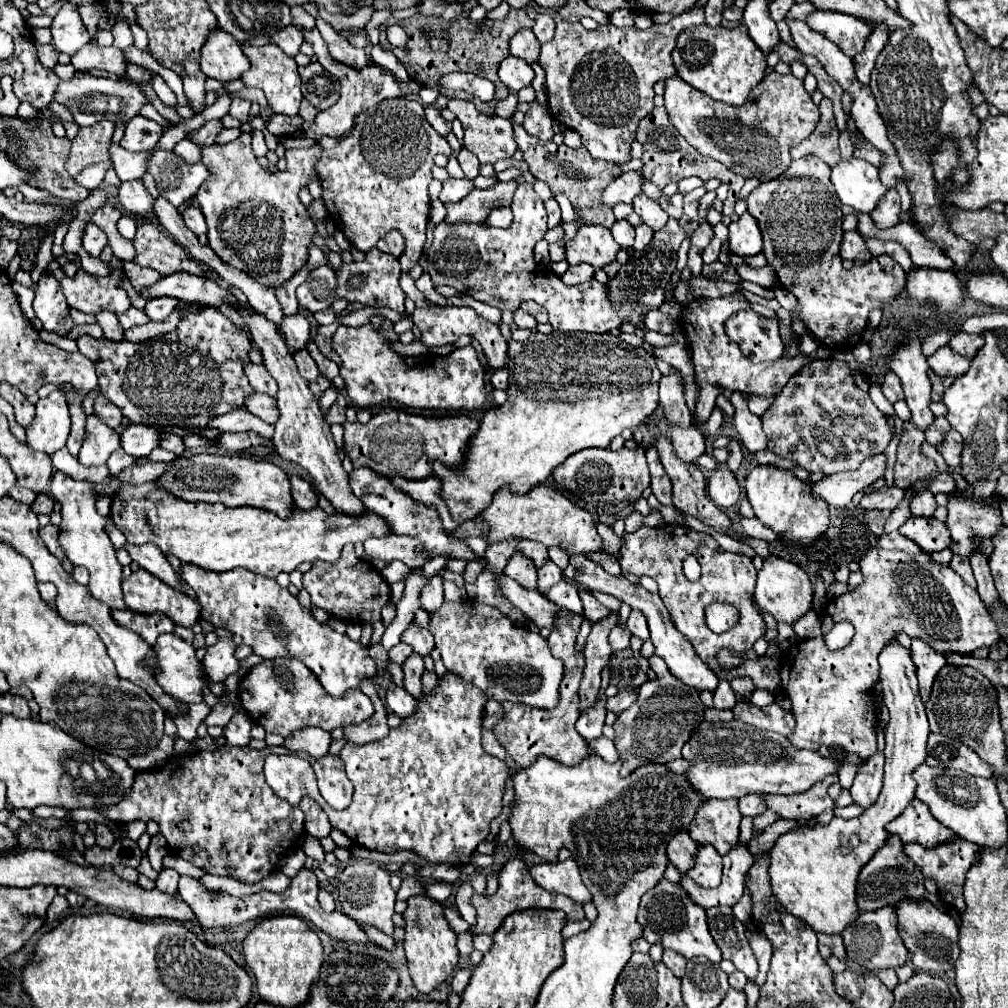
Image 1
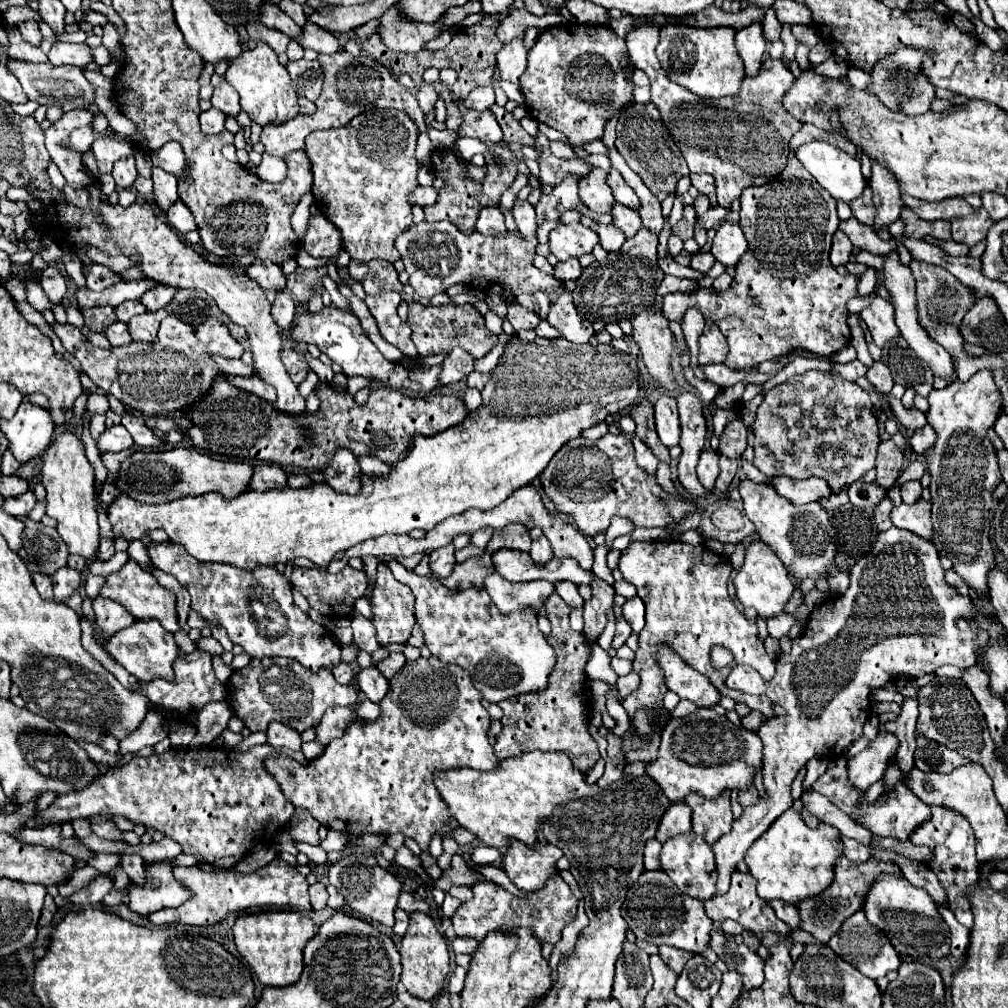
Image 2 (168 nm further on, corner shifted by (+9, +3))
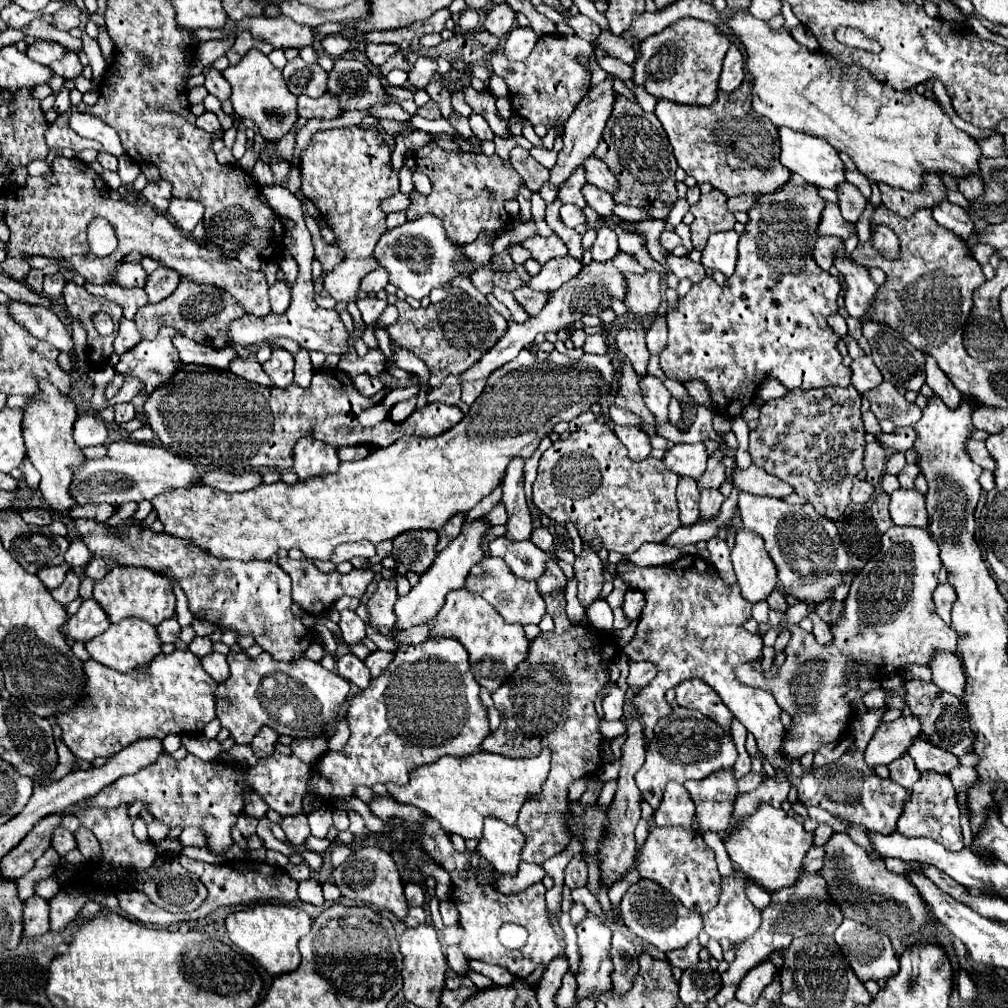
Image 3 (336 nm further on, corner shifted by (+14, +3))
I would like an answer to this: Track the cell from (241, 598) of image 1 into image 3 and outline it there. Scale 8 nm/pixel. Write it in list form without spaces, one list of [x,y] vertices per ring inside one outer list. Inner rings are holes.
[[[74,519],[74,527],[92,555],[100,555],[122,567],[146,567],[176,579],[196,619],[206,619],[240,635],[252,635],[256,643],[278,661],[302,657],[308,645],[314,643],[314,631],[306,629],[290,611],[292,579],[272,561],[220,561],[220,557],[196,549],[190,541],[164,531],[154,533],[134,521],[106,525],[96,519]]]

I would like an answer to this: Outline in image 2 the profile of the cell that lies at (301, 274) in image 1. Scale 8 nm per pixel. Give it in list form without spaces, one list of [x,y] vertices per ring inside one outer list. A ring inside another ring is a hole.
[[[255,261],[249,269],[247,269],[247,275],[253,277],[263,291],[275,291],[275,293],[281,293],[285,289],[285,273],[281,269],[281,265],[277,263],[271,263],[271,261]]]

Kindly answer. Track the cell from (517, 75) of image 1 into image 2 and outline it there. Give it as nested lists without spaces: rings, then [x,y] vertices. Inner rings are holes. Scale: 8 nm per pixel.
[[[511,41],[497,53],[497,71],[503,81],[519,81],[521,73],[527,67],[527,51],[523,41]]]

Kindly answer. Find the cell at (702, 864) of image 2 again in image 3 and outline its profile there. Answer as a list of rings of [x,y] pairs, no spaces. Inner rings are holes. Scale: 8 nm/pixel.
[[[654,827],[638,849],[638,873],[642,879],[656,881],[690,911],[708,913],[716,907],[720,895],[720,873],[716,869],[714,851],[704,843],[692,827]]]

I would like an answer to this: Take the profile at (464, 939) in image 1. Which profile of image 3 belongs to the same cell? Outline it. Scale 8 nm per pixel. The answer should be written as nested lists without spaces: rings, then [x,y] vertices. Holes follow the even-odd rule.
[[[448,947],[448,951],[446,951],[446,959],[448,959],[450,969],[452,969],[456,975],[466,977],[466,971],[470,969],[470,967],[468,967],[470,959],[460,951],[460,947]]]

